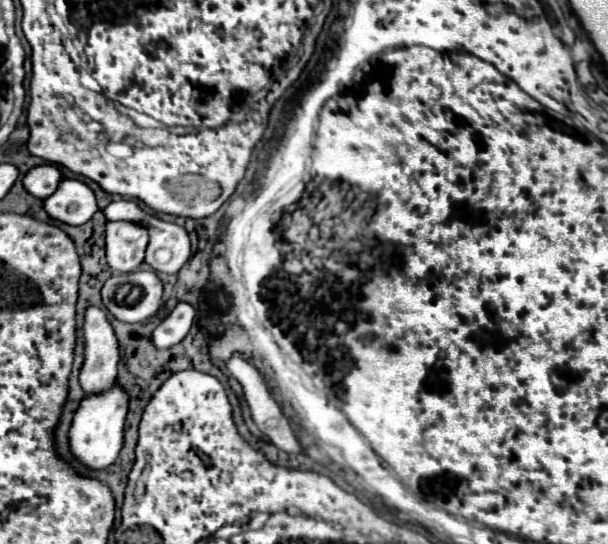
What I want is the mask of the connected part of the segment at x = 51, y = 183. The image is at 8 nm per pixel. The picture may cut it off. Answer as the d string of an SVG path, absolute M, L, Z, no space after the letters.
M38 165L34 167L32 171L26 173L24 177L24 187L28 193L32 193L34 197L38 199L46 199L50 197L56 189L58 189L58 183L62 181L62 171L56 167L56 165Z

